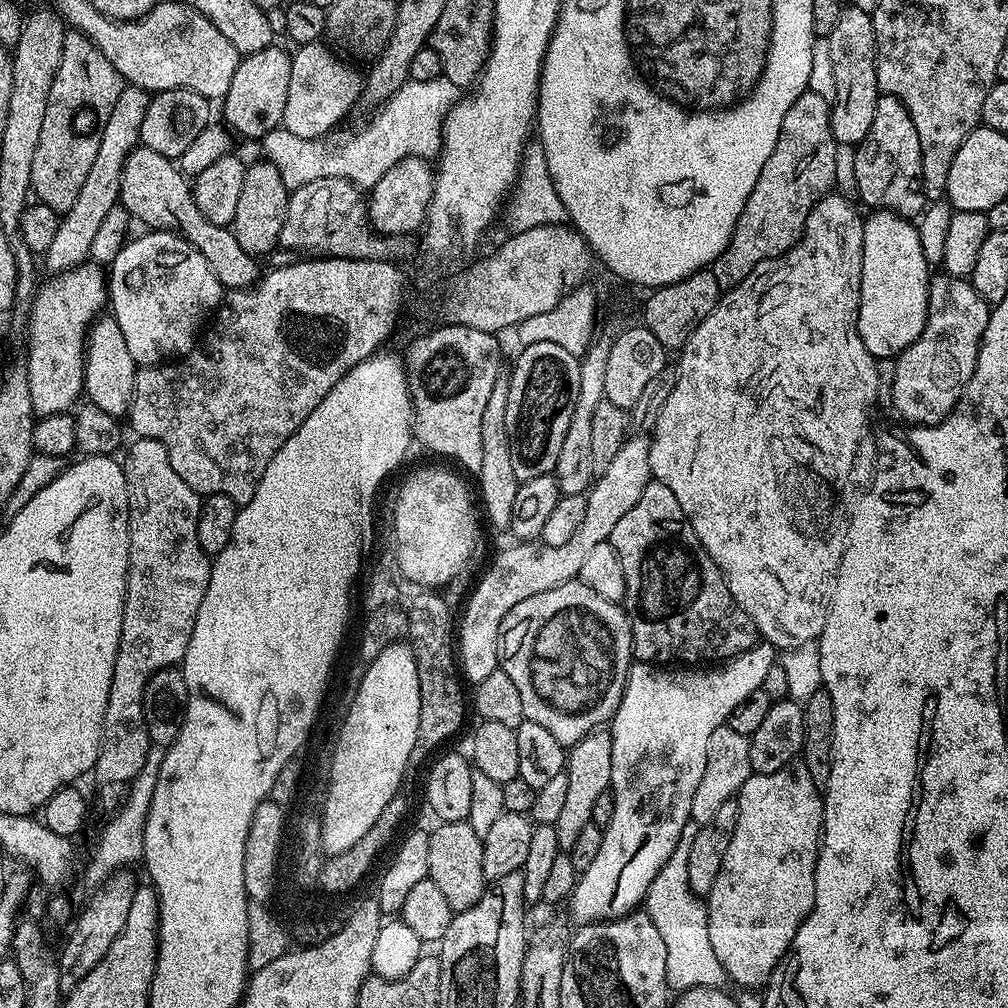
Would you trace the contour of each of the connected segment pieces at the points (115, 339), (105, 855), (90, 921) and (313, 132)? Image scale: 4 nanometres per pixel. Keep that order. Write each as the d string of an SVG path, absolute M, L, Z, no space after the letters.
M111 314L101 315L88 330L88 342L84 349L84 391L87 403L106 410L106 414L117 418L128 415L128 408L132 404L134 394L134 382L138 365L134 358L130 358L130 349L126 346L126 337L122 334L122 326L118 326L115 316Z
M149 747L148 757L127 789L128 797L124 800L120 812L116 812L104 824L100 837L96 840L96 849L92 852L92 861L88 864L88 876L97 882L111 877L117 870L123 869L134 860L139 861L144 851L144 826L146 814L150 808L150 798L154 796L154 782L158 782L158 770L164 757L164 752L159 747Z
M120 870L111 878L103 881L104 892L100 892L71 921L72 929L64 940L64 945L58 953L60 965L60 991L67 994L73 986L82 982L86 976L106 956L106 950L114 946L114 938L122 934L122 926L126 926L126 914L130 914L130 902L134 898L138 881L131 876L130 871Z
M324 42L315 44L301 44L298 50L291 53L292 57L292 77L290 78L290 90L286 94L286 110L284 111L283 128L298 134L298 138L307 140L317 139L318 134L328 134L332 124L340 120L352 107L361 101L361 93L364 90L363 79L352 68L348 68L347 59L339 60L330 49L324 45Z

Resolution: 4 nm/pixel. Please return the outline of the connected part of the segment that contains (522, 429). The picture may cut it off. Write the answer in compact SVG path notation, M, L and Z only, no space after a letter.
M537 342L519 349L520 357L507 377L510 398L506 402L506 434L510 434L510 459L514 465L514 478L521 482L530 478L542 478L555 473L558 450L562 450L562 438L570 426L572 403L578 398L580 360L552 342Z

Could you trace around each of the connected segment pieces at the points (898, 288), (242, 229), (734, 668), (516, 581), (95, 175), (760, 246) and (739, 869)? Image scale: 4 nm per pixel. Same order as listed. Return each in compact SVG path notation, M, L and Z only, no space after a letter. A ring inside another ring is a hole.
M876 210L864 220L862 282L858 334L877 361L891 361L922 334L928 317L929 263L922 252L917 225L911 219Z
M265 160L249 163L245 167L241 197L238 198L237 213L232 219L232 229L242 250L260 258L277 249L282 223L285 221L286 206L290 190L281 180L277 167Z
M757 642L731 660L709 667L712 668L709 672L696 672L700 670L688 666L657 666L639 662L628 669L622 702L610 721L613 817L603 827L602 846L594 862L590 862L590 870L579 873L576 888L572 891L570 905L577 925L616 920L643 905L650 882L654 882L666 858L674 854L674 846L678 846L682 830L691 821L690 802L706 770L706 745L710 742L710 734L714 734L718 726L728 723L738 702L754 694L754 690L763 688L766 670L770 670L777 660L777 649L767 642Z
M631 435L624 441L622 450L618 450L618 454L614 454L614 458L603 465L602 471L586 493L586 518L582 518L578 531L563 546L512 542L505 552L500 552L493 558L492 565L490 560L483 569L484 577L480 576L475 581L467 597L468 605L466 600L462 608L464 617L460 616L458 620L458 668L463 679L467 683L469 680L469 685L481 684L489 674L498 671L500 655L496 652L496 643L506 614L510 614L518 602L526 602L526 598L534 598L534 594L542 594L542 590L554 590L554 586L562 586L568 580L577 579L582 570L582 562L591 553L592 547L598 546L598 542L611 541L615 524L628 513L634 502L638 502L638 498L642 498L642 490L646 490L652 479L648 441L647 435Z
M131 86L124 87L122 94L118 94L118 102L114 102L114 110L110 110L110 118L102 130L102 142L98 142L94 166L90 166L90 174L86 174L86 182L82 182L82 190L78 190L74 206L59 217L54 240L42 254L43 267L45 264L50 270L49 273L55 274L77 268L89 259L90 242L94 242L98 225L105 220L111 208L117 207L124 163L128 155L140 144L140 127L142 118L146 118L149 99L149 93L144 89Z
M811 90L800 95L794 106L786 110L778 142L774 142L774 151L766 158L766 166L762 166L762 174L758 174L746 206L742 206L734 234L726 250L710 266L721 290L741 284L758 262L789 252L803 238L810 210L833 191L838 145L832 136L831 117L830 102Z
M793 762L782 766L782 770L774 770L774 774L753 774L735 797L738 806L738 826L734 826L734 838L730 846L726 846L726 858L722 858L722 870L718 870L718 878L714 878L714 886L708 891L706 907L708 910L708 929L710 930L710 946L718 962L722 962L722 970L726 970L729 981L740 988L763 989L772 979L773 972L781 967L794 942L794 934L802 926L802 922L810 914L814 906L814 870L816 859L820 853L820 834L824 830L824 798L821 789L814 786L814 778L810 778L810 770L802 762Z

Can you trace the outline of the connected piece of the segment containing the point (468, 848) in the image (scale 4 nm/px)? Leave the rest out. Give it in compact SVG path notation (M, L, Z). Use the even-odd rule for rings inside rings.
M467 820L458 822L440 822L436 829L428 832L430 842L430 866L428 867L428 879L442 890L446 902L450 902L453 913L466 910L482 898L486 887L486 881L482 874L482 850L484 842L481 836L474 834L474 826L470 826Z

